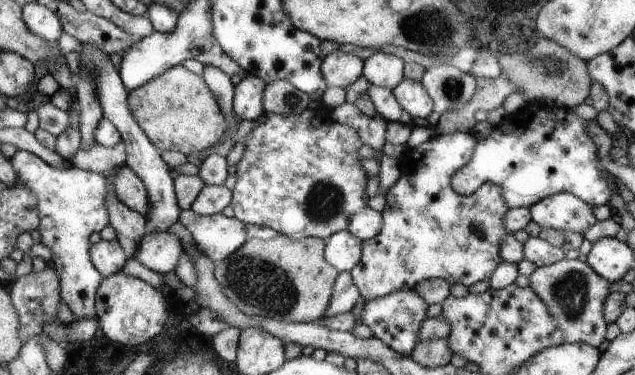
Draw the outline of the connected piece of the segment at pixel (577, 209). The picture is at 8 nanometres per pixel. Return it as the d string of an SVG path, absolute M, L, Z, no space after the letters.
M574 193L554 194L529 207L531 218L542 228L557 229L583 234L589 231L597 218L592 205L575 196Z

